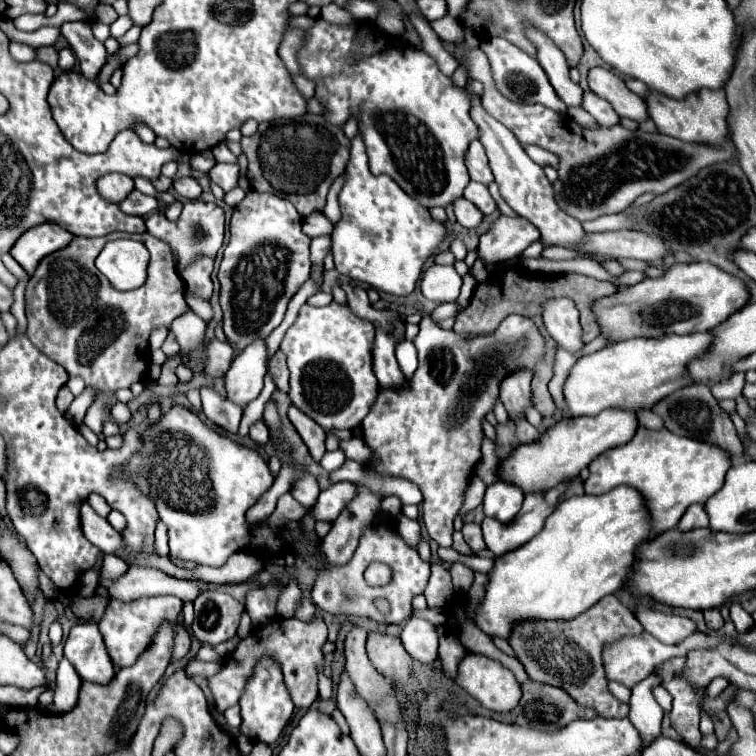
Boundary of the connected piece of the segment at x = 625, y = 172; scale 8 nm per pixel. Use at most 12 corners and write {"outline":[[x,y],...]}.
{"outline":[[481,47],[483,109],[559,155],[555,199],[579,221],[677,187],[735,149],[661,133],[589,131],[509,101]]}

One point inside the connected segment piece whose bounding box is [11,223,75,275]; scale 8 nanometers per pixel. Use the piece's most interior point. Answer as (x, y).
(39, 242)

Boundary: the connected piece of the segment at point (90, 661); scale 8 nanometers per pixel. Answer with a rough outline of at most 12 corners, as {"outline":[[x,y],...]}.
{"outline":[[97,623],[73,625],[65,657],[83,681],[109,685],[115,667]]}

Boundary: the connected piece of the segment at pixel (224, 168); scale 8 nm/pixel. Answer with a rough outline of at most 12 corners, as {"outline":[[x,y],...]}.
{"outline":[[215,163],[209,171],[213,183],[227,193],[237,187],[239,165]]}

